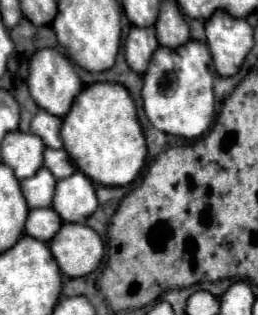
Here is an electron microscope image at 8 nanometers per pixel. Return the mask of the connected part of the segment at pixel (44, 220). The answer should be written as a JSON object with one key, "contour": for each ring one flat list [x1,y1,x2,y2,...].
{"contour":[[51,207,31,209,29,221,25,223,25,233,37,237,39,241,49,241,59,227,61,227,61,217,57,217,57,213]]}

